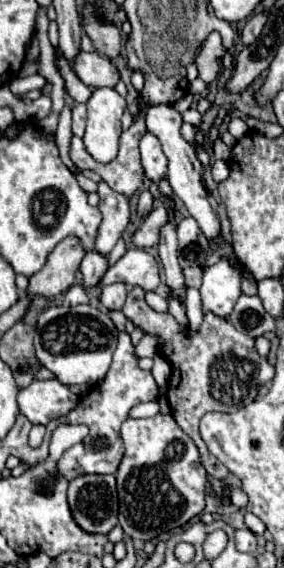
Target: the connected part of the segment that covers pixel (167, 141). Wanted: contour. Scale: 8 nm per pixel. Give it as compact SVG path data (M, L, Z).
M139 95L137 97L137 105L139 109L143 111L145 115L145 125L147 125L147 131L153 133L159 141L161 141L161 147L163 147L163 153L165 157L169 159L169 169L167 169L167 177L169 177L169 183L175 191L175 195L183 201L183 205L187 207L187 211L191 213L191 217L199 223L201 231L209 237L209 241L213 237L217 237L221 233L221 221L217 217L217 213L213 211L211 207L211 201L209 201L209 195L207 195L207 189L203 187L203 167L195 155L195 149L191 147L191 143L187 143L179 129L181 129L181 113L175 111L173 105L147 105L147 101Z

